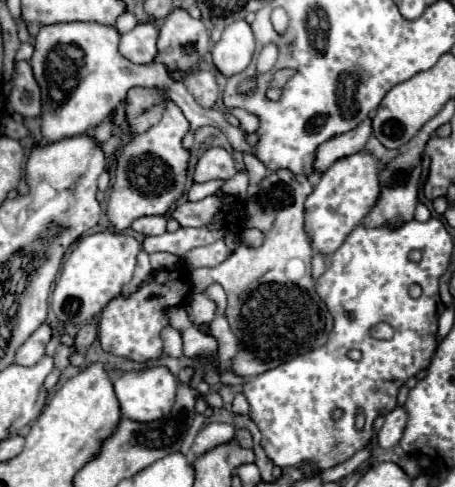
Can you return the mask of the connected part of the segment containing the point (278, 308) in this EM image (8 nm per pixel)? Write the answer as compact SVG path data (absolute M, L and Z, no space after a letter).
M277 170L263 180L261 194L245 202L245 210L249 210L249 222L245 228L257 228L265 234L265 242L259 248L235 248L233 254L215 268L195 268L189 270L192 291L204 293L211 284L223 286L227 294L227 320L233 326L241 342L241 350L233 362L233 372L239 376L257 376L263 374L277 364L289 362L309 350L321 348L331 330L333 330L333 316L329 314L325 302L315 292L315 280L311 276L311 240L305 232L305 198L311 194L313 186L303 174L293 174L291 170Z

